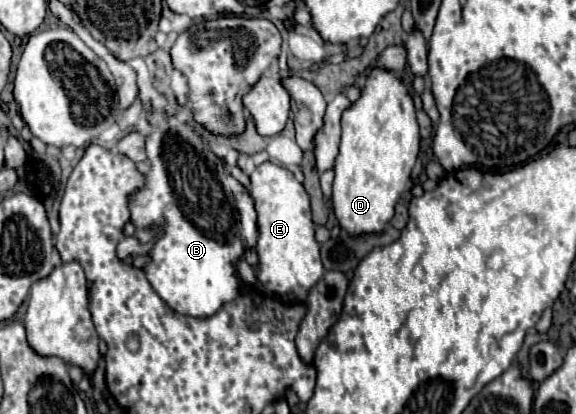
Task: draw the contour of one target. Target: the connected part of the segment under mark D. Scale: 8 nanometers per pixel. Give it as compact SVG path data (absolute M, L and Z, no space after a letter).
M372 67L370 73L366 75L366 83L360 91L360 97L354 103L350 103L350 107L342 113L342 143L334 163L336 177L334 177L332 205L340 225L348 233L362 235L384 231L386 223L394 215L394 205L408 183L418 151L420 151L420 135L418 135L416 109L406 83L388 69Z

